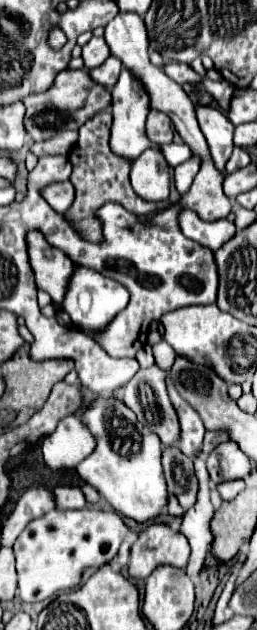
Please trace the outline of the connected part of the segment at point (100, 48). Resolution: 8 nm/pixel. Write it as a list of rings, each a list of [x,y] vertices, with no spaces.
[[[92,38],[86,46],[82,46],[82,58],[86,68],[100,66],[110,56],[110,50],[104,42],[104,38]]]

